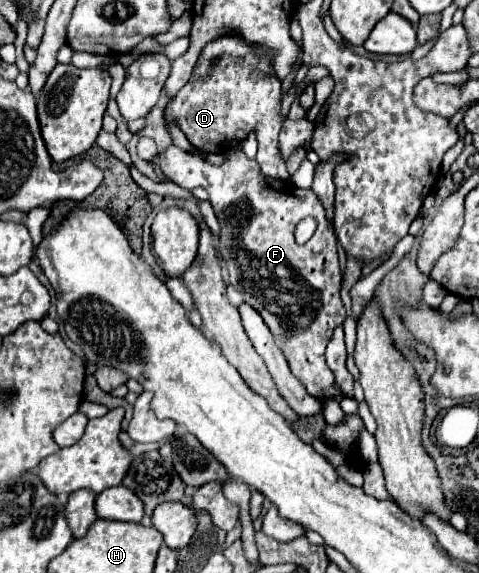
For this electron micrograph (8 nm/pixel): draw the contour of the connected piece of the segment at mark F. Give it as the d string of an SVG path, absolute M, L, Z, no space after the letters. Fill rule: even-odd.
M169 146L165 152L149 160L149 164L157 168L161 174L169 176L171 182L187 190L195 186L207 188L209 202L213 202L213 210L221 226L219 254L227 264L229 282L241 292L243 300L261 314L271 334L275 336L275 342L283 350L291 372L305 384L307 392L315 398L335 396L337 400L341 400L339 394L333 390L333 372L329 370L325 362L325 346L329 344L335 326L343 324L347 314L345 314L345 306L339 294L341 292L341 270L339 270L339 260L337 260L337 236L335 236L333 224L327 220L325 206L319 200L319 196L311 188L303 190L291 182L269 180L261 172L257 160L249 160L243 152L237 152L237 154L227 152L225 162L221 166L213 166L205 162L201 154L191 154L177 146ZM307 216L317 220L317 230L307 244L297 244L295 228Z

